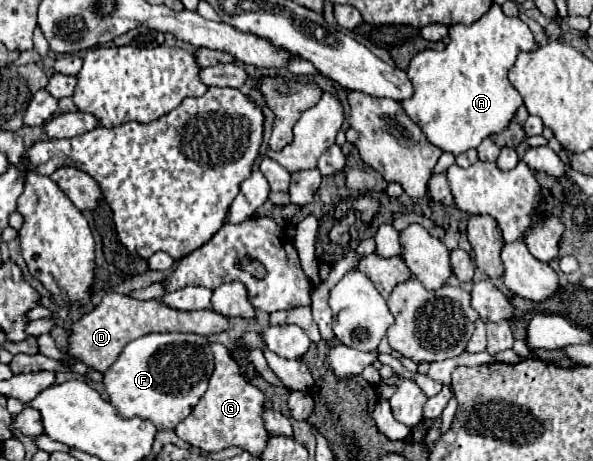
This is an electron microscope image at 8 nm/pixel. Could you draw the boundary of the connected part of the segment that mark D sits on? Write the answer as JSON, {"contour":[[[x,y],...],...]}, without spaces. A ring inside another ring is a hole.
{"contour":[[[108,293],[102,297],[100,305],[94,307],[90,313],[86,313],[78,323],[72,325],[72,333],[68,337],[68,353],[76,359],[86,363],[88,367],[104,373],[122,353],[128,341],[134,341],[148,333],[198,333],[198,335],[214,335],[228,331],[232,327],[232,321],[212,309],[200,309],[200,311],[178,311],[170,309],[164,303],[150,299],[140,301],[130,295],[120,293]]]}

